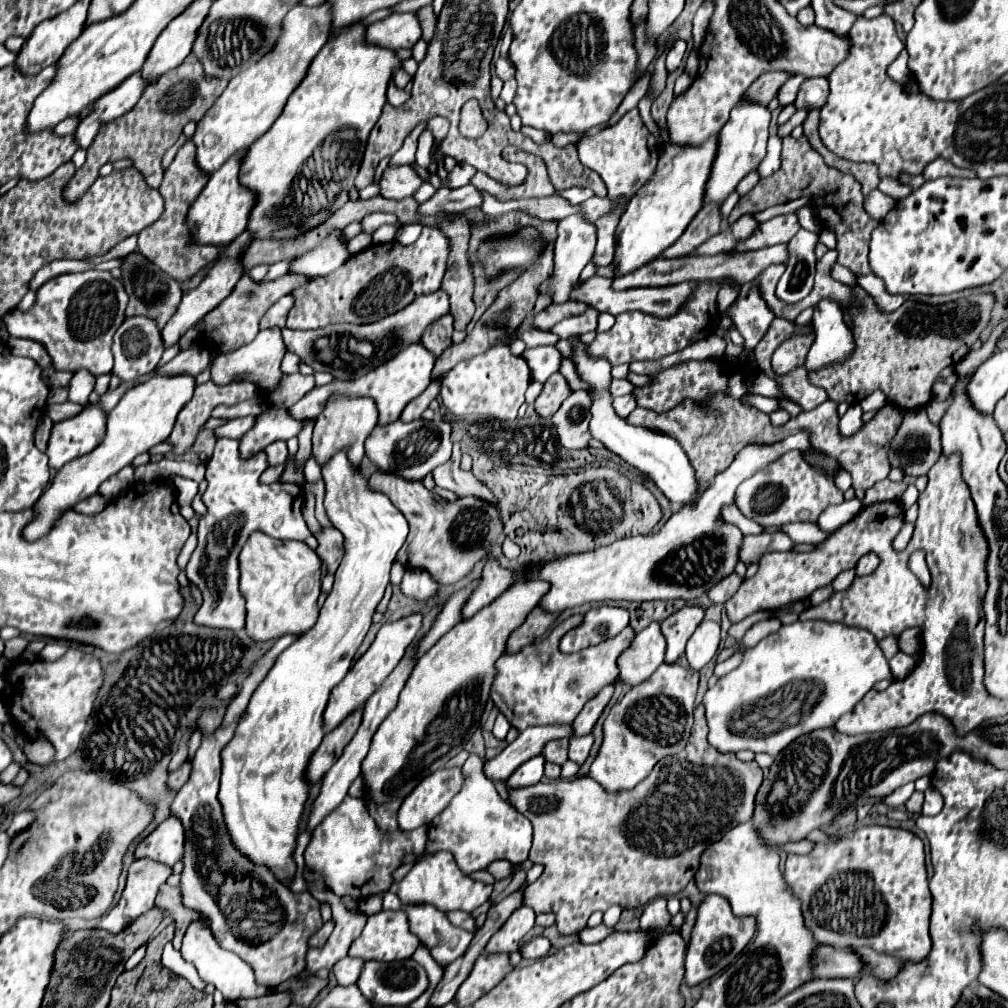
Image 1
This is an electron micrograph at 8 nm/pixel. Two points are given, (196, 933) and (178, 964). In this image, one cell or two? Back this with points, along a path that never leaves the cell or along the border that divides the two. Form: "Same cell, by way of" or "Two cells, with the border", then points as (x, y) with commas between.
Two cells, with the border (180, 951), (181, 956), (197, 968), (201, 980), (208, 984)

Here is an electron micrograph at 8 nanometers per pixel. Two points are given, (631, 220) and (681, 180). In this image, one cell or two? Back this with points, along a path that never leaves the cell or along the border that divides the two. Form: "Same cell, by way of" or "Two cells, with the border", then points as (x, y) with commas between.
Same cell, by way of (643, 220)

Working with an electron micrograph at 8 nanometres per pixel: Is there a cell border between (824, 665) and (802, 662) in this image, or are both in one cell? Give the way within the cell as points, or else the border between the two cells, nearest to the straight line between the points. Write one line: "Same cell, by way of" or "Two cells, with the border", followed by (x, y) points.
Same cell, by way of (813, 659)

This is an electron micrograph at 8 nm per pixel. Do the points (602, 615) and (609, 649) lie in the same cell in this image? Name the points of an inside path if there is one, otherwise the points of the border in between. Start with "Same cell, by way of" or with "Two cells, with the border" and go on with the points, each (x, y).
Two cells, with the border (570, 654), (580, 652), (589, 646), (594, 646), (603, 640), (617, 636), (623, 628), (629, 625)

